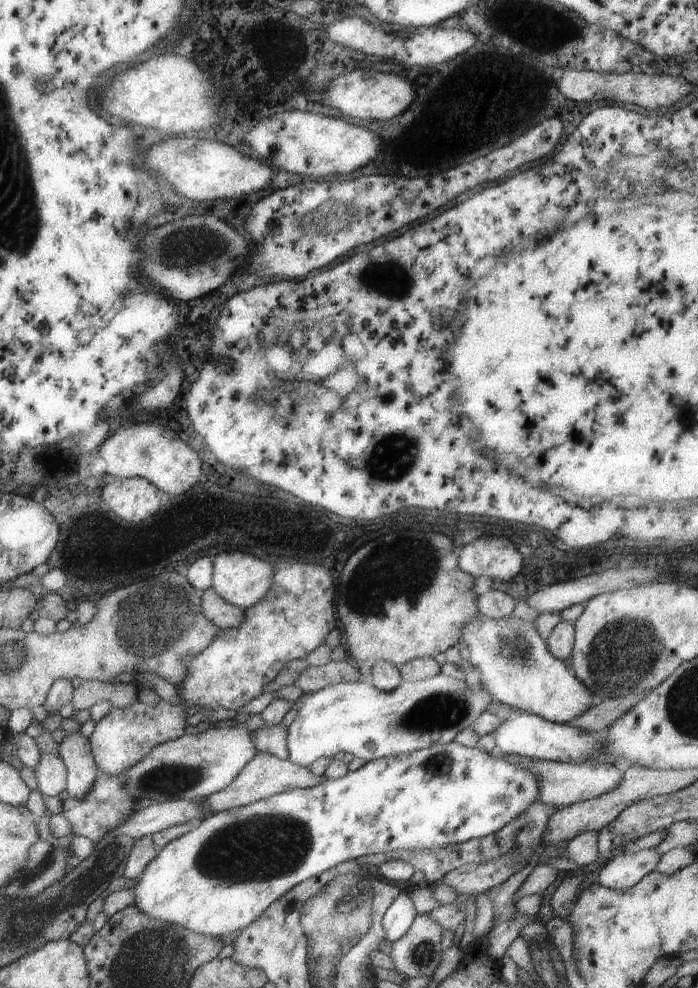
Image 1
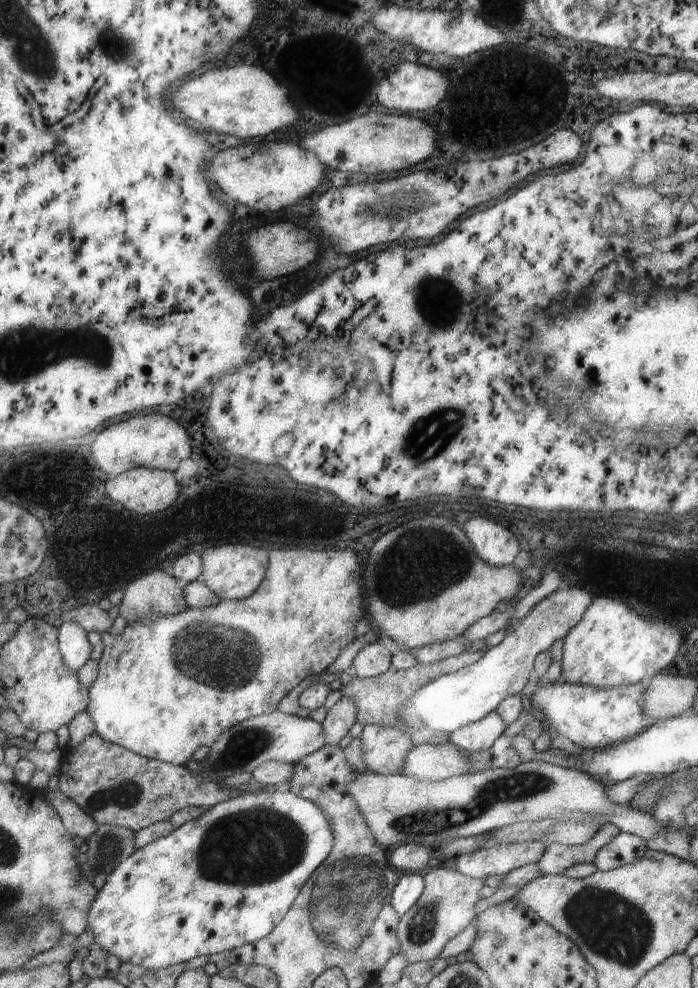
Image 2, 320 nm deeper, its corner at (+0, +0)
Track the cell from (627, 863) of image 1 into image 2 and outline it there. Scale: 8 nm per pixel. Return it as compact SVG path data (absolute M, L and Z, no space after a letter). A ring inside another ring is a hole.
M620 832L599 848L592 863L597 871L608 871L636 861L646 850L642 838L631 833Z

